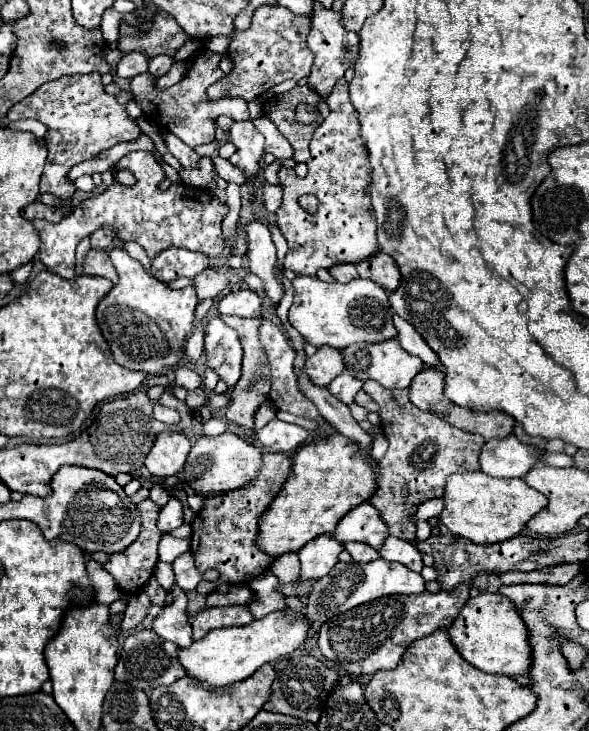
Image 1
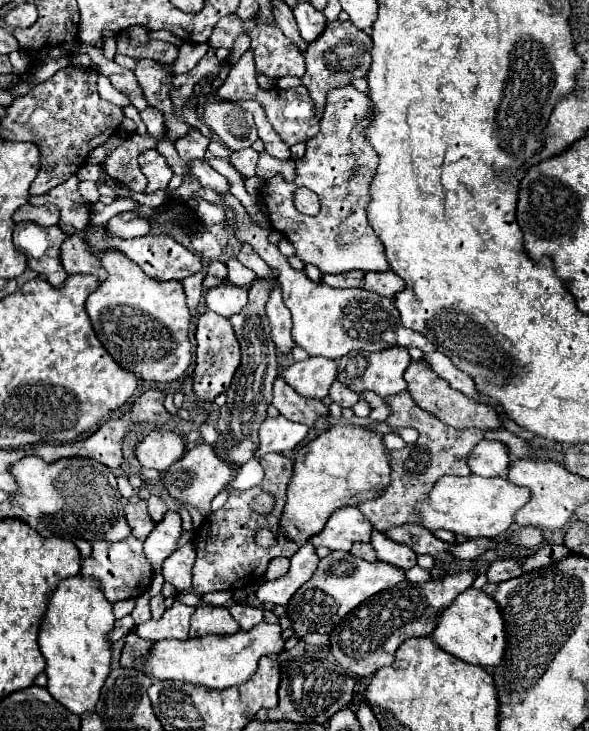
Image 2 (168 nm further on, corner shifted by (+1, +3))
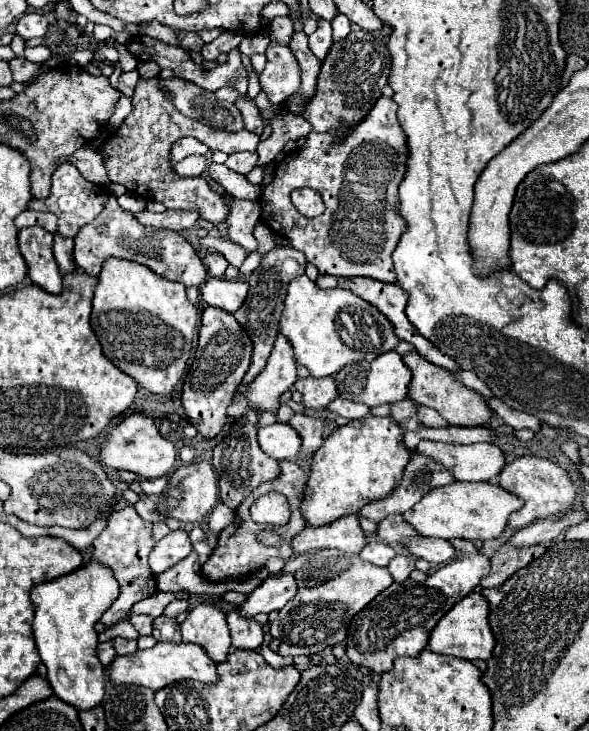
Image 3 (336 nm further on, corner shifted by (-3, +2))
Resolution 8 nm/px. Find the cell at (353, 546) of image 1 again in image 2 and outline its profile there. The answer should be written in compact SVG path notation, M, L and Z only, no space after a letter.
M356 543L350 553L356 557L362 557L364 561L376 561L376 551L372 549L370 543Z

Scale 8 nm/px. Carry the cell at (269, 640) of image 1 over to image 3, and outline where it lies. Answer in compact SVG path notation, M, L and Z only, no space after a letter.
M158 642L150 650L136 650L128 656L116 656L112 662L110 678L116 684L136 684L136 686L148 686L152 690L160 690L166 684L178 682L178 680L198 680L204 684L214 684L220 680L216 672L216 662L202 650L198 644L186 644L186 642Z

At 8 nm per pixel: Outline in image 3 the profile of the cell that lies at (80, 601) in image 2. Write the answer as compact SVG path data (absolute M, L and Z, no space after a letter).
M92 560L72 574L38 584L30 590L30 600L36 606L32 622L34 638L40 658L48 668L46 678L54 690L54 696L76 710L90 710L104 698L106 668L96 656L100 642L94 626L116 598L118 582L114 574L108 570L108 566L100 566Z

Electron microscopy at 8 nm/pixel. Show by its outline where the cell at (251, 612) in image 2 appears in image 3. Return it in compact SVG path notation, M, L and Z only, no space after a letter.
M240 610L228 612L228 628L232 644L240 650L258 650L264 642L264 626L254 618L244 618Z

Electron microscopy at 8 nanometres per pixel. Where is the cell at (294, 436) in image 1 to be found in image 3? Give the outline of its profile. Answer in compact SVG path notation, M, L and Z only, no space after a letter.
M274 422L258 430L258 444L274 460L296 460L302 440L290 424Z

